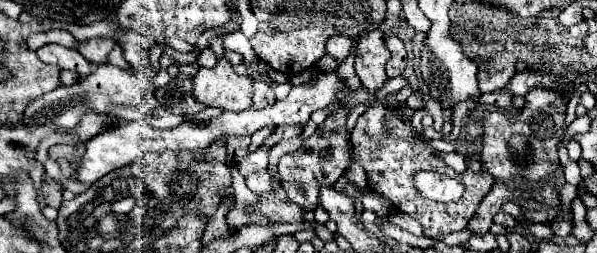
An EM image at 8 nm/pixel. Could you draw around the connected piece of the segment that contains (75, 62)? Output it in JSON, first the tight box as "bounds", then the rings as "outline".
{"bounds":[36,44,96,76],"outline":[[[44,44],[42,48],[36,50],[38,58],[46,64],[56,64],[58,68],[70,68],[70,70],[76,70],[80,76],[86,76],[90,74],[96,64],[88,62],[80,52],[76,50],[68,50],[60,44]]]}

